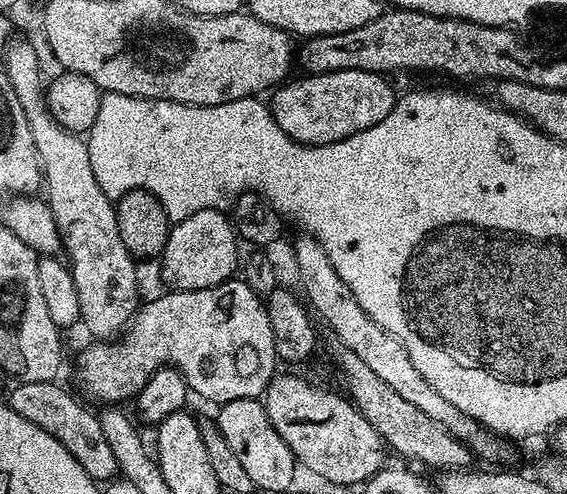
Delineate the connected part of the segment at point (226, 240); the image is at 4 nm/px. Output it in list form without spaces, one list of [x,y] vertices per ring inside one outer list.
[[[222,209],[197,211],[189,219],[172,224],[161,256],[164,286],[171,291],[197,291],[232,280],[241,265],[239,245],[232,218]]]

